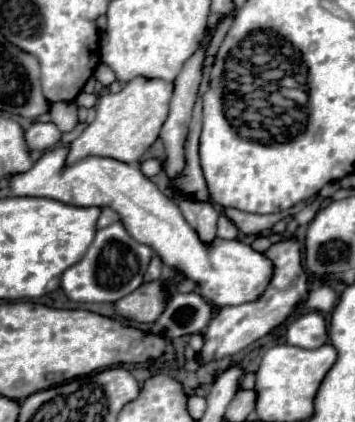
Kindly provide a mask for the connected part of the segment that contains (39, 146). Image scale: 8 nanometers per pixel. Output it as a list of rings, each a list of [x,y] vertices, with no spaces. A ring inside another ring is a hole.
[[[35,122],[27,132],[25,132],[27,144],[31,152],[45,152],[53,146],[59,144],[61,132],[53,122]]]

